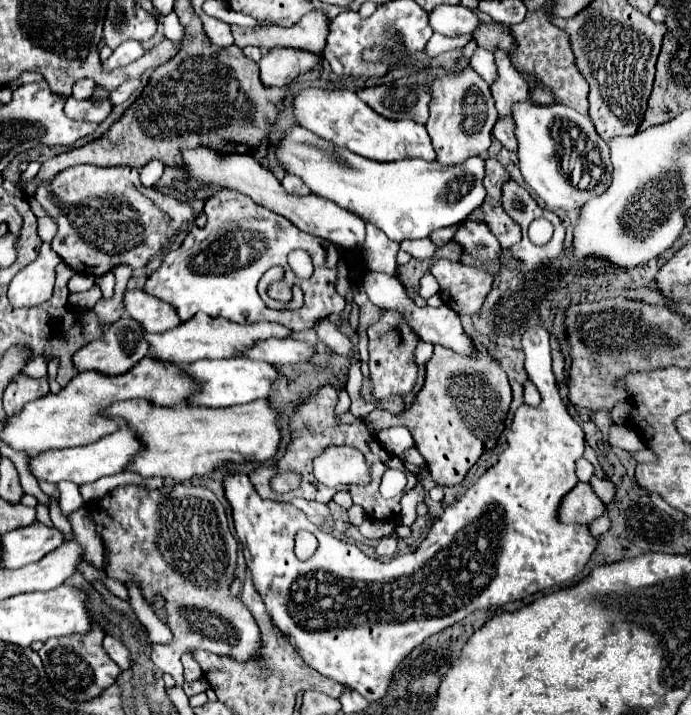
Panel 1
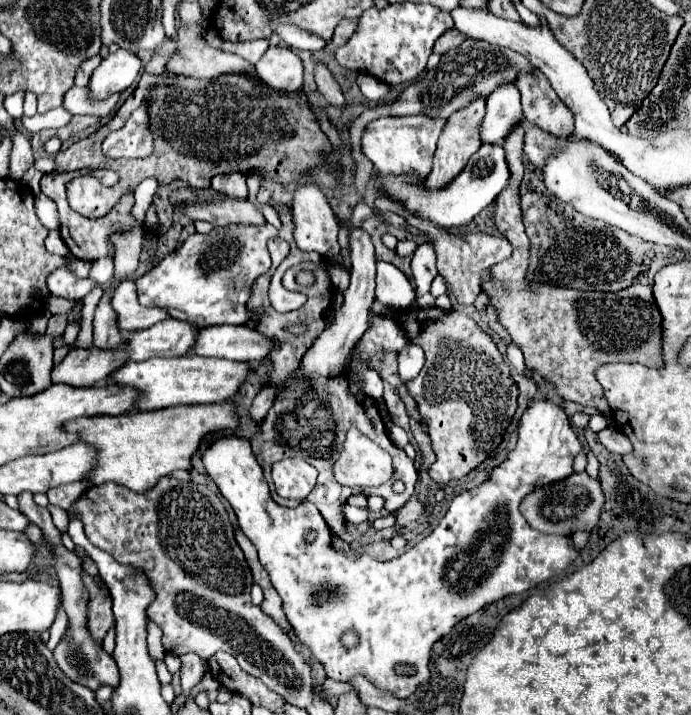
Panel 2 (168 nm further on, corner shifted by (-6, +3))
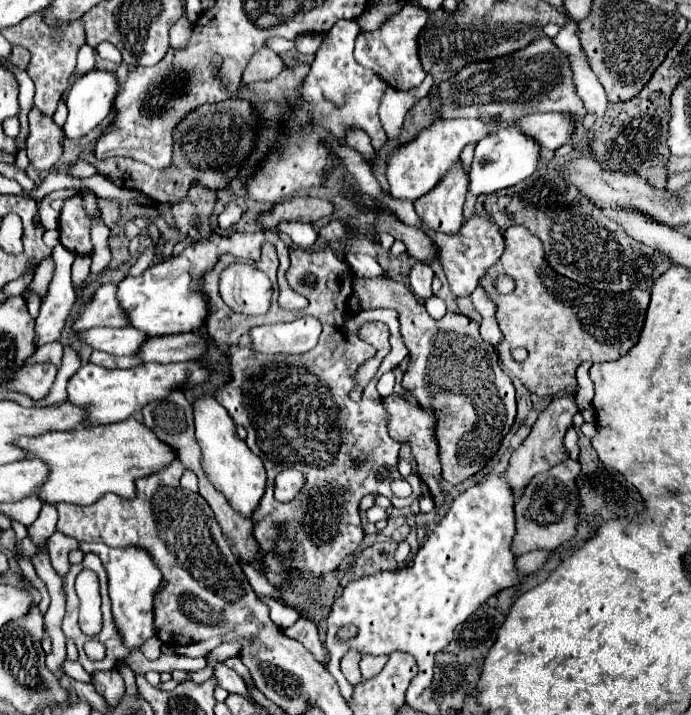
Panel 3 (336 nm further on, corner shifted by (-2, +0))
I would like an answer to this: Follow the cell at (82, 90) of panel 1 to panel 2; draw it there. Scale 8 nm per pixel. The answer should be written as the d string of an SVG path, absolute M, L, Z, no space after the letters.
M99 54L93 56L93 58L89 58L89 60L85 60L85 62L79 66L79 70L77 70L75 84L77 84L77 86L87 86L89 78L91 78L93 70L99 66L99 62L101 62L101 56L99 56Z

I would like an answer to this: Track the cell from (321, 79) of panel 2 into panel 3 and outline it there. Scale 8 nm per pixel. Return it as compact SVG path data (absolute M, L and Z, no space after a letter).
M347 129L345 143L347 143L349 147L357 149L359 153L363 153L367 159L371 159L371 157L373 157L373 153L375 153L375 149L373 149L373 145L371 145L369 135L367 135L365 131L361 131L361 129Z

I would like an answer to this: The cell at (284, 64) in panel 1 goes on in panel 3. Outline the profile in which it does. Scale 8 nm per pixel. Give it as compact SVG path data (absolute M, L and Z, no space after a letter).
M261 49L251 57L241 81L253 83L253 81L261 81L261 79L275 79L285 67L287 65L283 63L283 59L277 53L273 53L271 49Z

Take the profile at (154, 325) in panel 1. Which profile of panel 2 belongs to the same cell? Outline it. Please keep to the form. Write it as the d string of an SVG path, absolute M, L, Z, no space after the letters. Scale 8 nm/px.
M123 280L111 298L111 306L117 314L117 326L119 330L143 330L151 328L153 324L161 322L167 318L167 312L161 308L145 308L139 304L137 294L135 294L135 284L133 280Z

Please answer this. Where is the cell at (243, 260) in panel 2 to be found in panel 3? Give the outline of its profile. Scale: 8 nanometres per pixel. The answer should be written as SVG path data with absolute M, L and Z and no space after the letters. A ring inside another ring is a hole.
M275 231L231 233L229 237L221 237L217 233L211 233L209 237L203 237L203 239L195 241L193 245L189 245L177 257L169 257L169 259L157 263L157 265L151 265L139 277L125 277L119 283L117 297L119 297L121 305L125 307L125 313L129 315L131 325L135 329L145 331L147 335L169 335L169 333L197 331L199 327L205 325L207 315L209 315L209 303L207 303L207 297L201 291L201 281L203 281L205 273L211 271L213 265L219 261L219 257L225 255L225 253L229 253L229 255L233 255L237 259L259 261L259 253L261 253L261 243L263 241L273 243L277 247L277 255L279 255L279 267L277 271L279 307L291 311L305 309L307 299L301 297L301 295L297 295L296 292L289 288L286 280L286 271L290 266L289 249L283 245L283 241L279 239L279 235ZM149 283L153 283L153 285L149 285Z

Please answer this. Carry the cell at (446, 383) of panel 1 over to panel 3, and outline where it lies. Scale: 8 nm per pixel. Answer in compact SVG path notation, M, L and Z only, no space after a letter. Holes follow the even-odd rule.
M355 277L353 291L359 295L363 309L379 309L379 307L397 309L401 337L403 337L405 347L409 349L409 365L407 365L407 371L403 373L401 385L417 399L417 403L423 409L429 409L429 413L435 417L435 441L439 447L443 479L453 485L465 481L493 457L493 453L501 445L501 439L509 433L515 421L515 387L511 379L499 367L497 351L481 339L479 325L465 315L447 313L443 319L435 321L427 313L423 303L419 303L417 297L403 283L397 283L391 279ZM419 363L427 363L429 371L419 371Z

